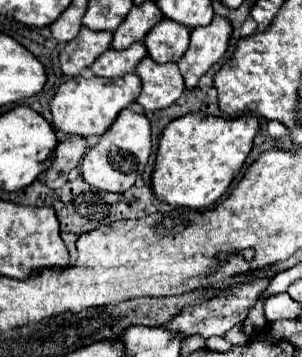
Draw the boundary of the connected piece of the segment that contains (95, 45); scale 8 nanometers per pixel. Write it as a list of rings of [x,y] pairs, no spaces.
[[[80,28],[78,36],[70,40],[60,52],[60,68],[66,76],[78,76],[82,68],[90,66],[94,58],[110,48],[112,32],[94,32]]]

